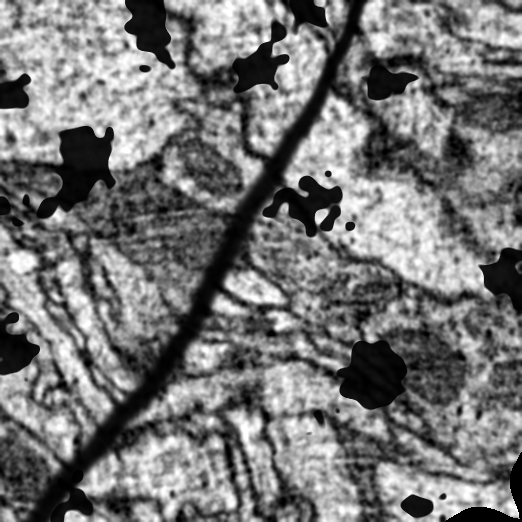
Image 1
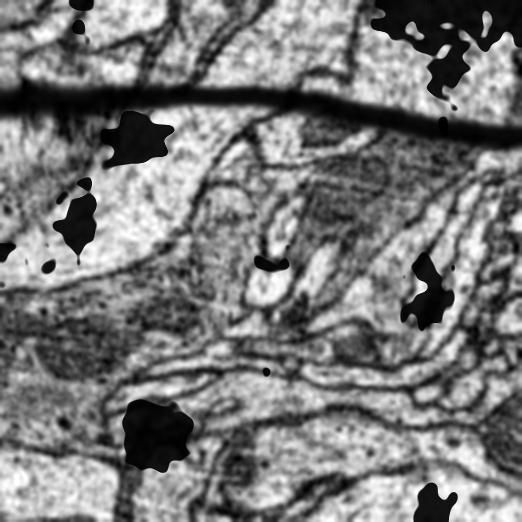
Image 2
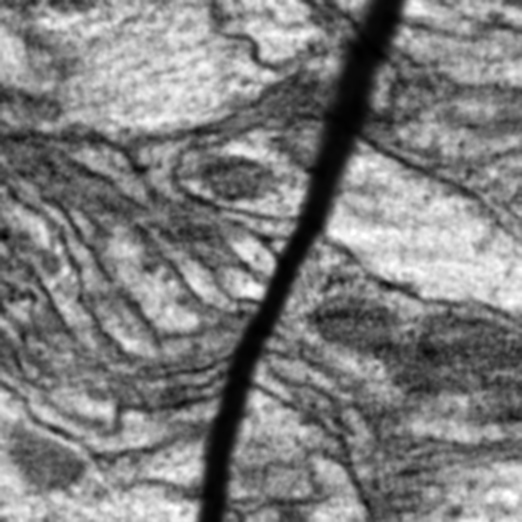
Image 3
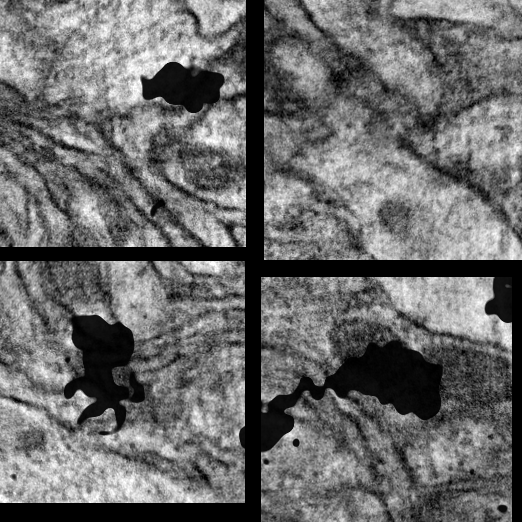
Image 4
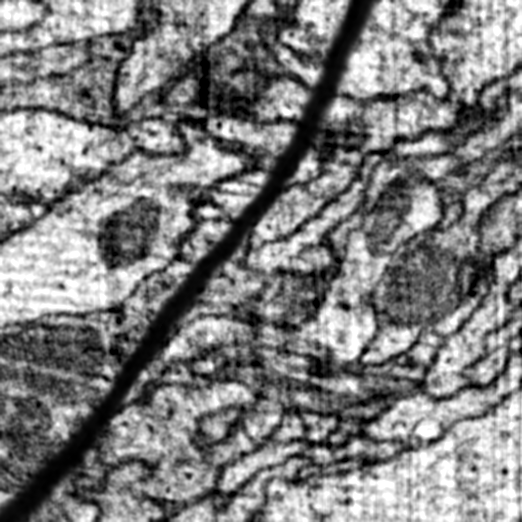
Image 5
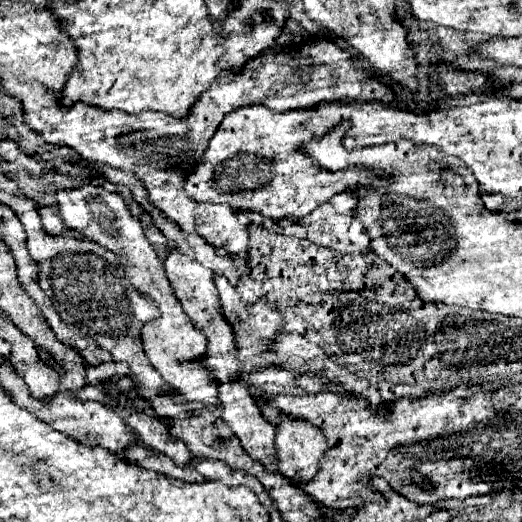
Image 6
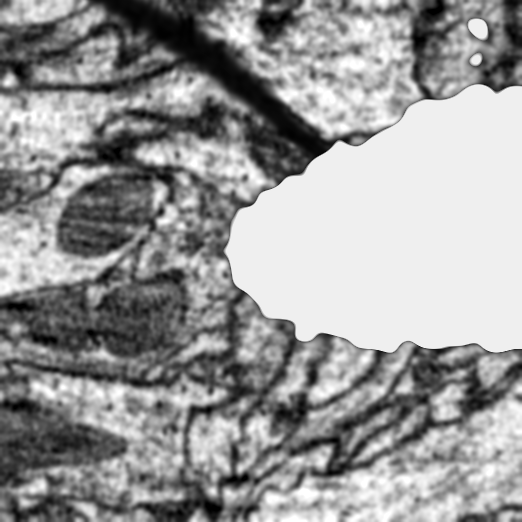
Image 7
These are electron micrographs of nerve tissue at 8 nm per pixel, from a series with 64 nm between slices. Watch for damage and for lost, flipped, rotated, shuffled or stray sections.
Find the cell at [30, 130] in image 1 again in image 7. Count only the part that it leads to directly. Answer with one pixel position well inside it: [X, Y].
[344, 63]

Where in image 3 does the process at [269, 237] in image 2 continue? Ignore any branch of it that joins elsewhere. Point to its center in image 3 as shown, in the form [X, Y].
[251, 250]

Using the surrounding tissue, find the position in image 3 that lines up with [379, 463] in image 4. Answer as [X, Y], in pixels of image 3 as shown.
[348, 434]

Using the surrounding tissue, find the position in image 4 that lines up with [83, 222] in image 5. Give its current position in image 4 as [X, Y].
[449, 215]

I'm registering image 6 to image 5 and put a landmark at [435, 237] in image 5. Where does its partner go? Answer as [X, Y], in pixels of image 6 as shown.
[73, 246]

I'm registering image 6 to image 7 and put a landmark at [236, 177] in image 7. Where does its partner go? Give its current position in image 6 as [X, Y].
[300, 197]

